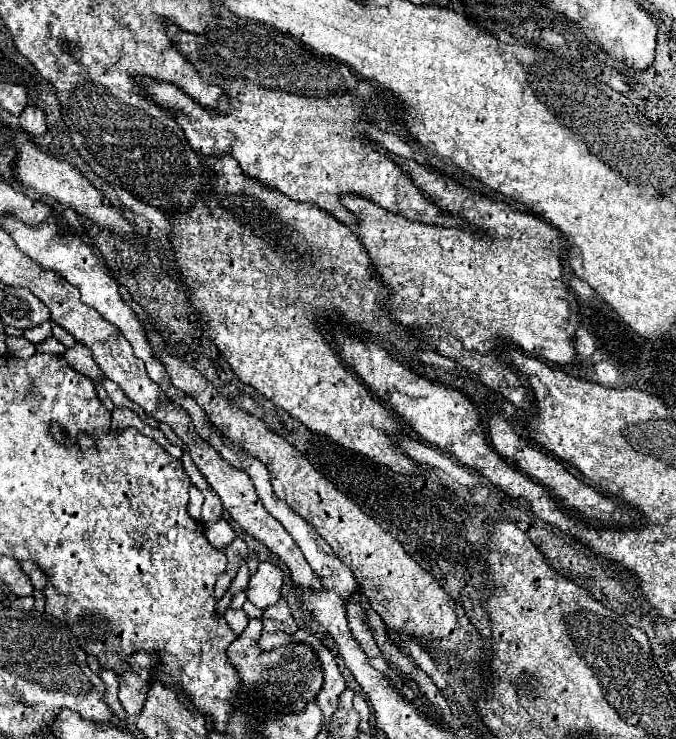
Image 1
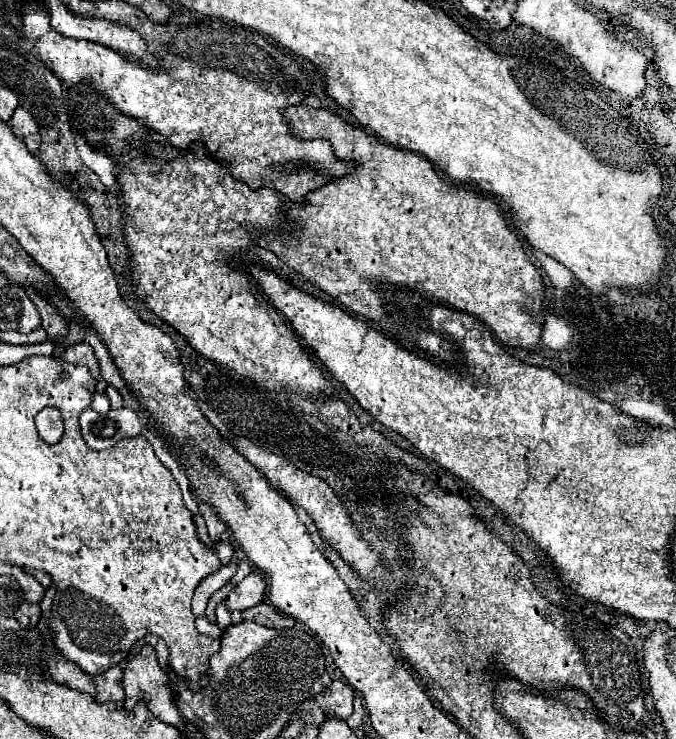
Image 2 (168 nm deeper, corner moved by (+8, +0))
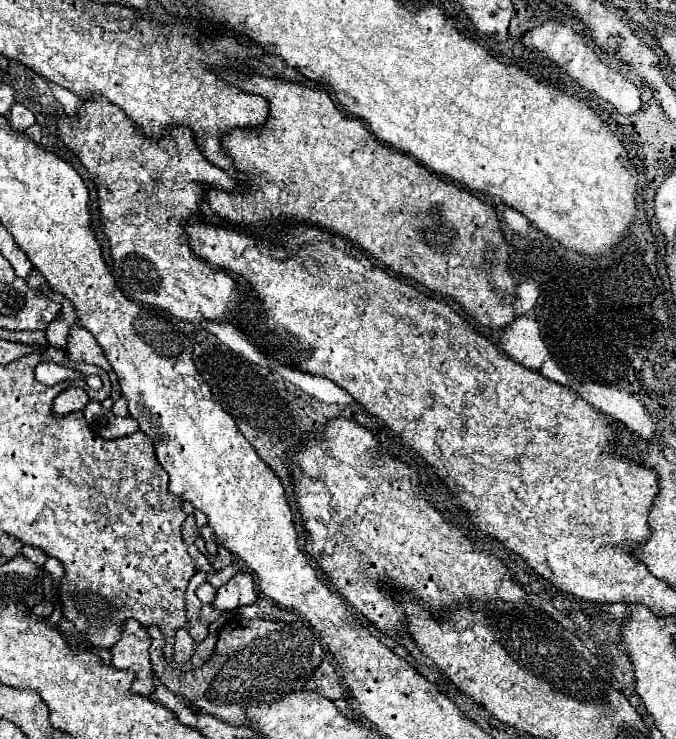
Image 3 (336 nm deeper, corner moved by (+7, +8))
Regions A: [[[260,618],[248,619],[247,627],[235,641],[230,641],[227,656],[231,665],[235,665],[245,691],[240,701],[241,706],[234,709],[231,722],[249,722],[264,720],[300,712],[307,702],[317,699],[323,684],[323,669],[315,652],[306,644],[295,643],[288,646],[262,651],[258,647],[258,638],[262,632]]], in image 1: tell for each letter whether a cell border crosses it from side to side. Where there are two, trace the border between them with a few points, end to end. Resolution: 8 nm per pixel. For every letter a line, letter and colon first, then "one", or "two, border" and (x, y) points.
A: one

